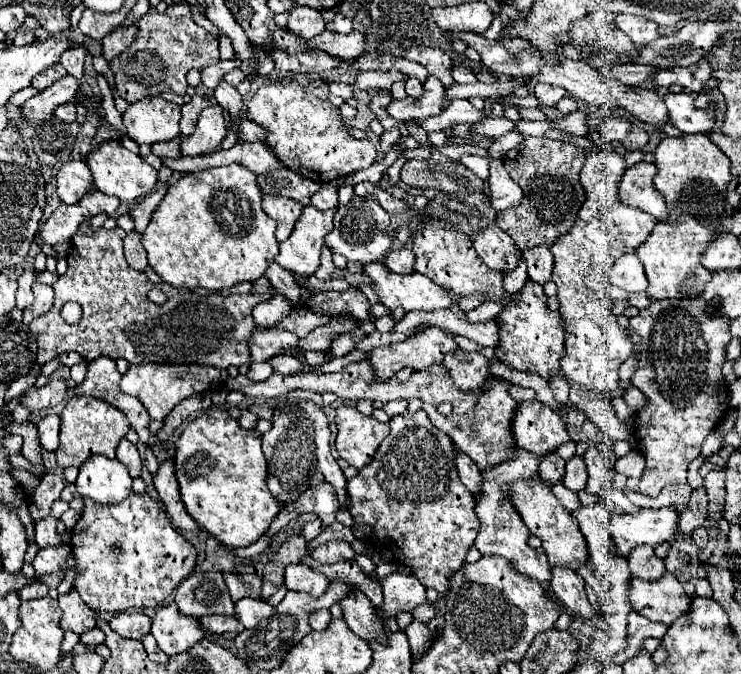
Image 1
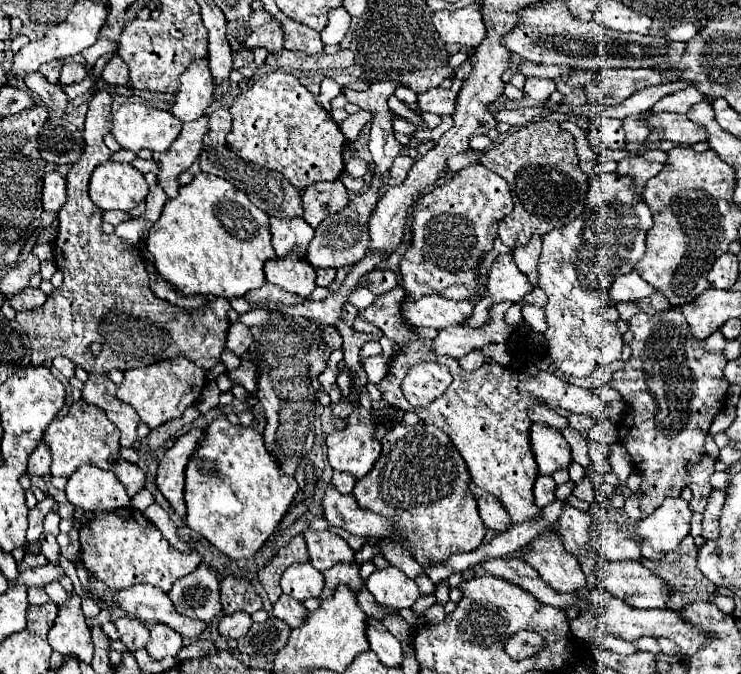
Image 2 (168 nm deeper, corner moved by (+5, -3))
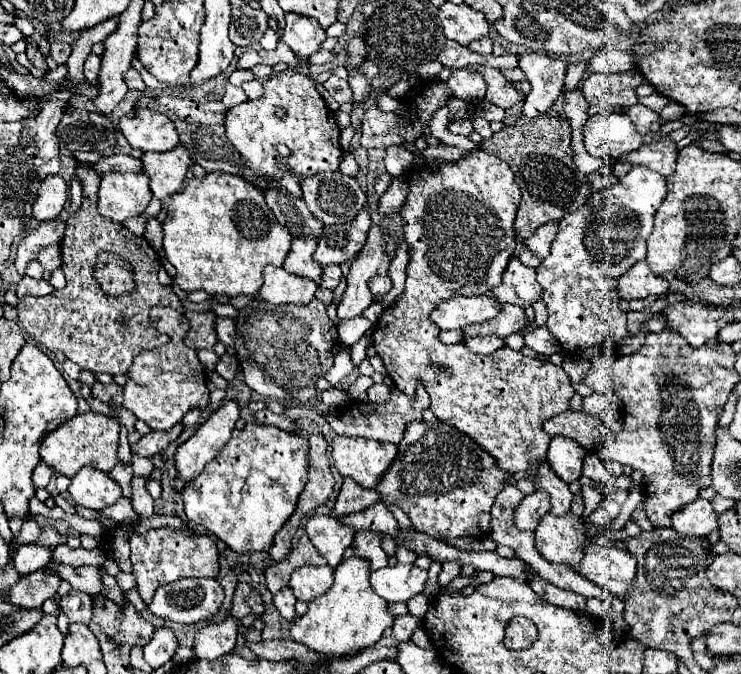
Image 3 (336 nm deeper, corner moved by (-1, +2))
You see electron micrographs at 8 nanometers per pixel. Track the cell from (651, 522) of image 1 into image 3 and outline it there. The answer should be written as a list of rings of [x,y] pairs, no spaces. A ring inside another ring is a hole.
[[[697,499],[697,501],[689,503],[687,507],[683,507],[681,511],[677,511],[673,515],[673,529],[679,533],[695,533],[699,537],[707,537],[711,531],[717,531],[717,513],[715,513],[711,501]]]

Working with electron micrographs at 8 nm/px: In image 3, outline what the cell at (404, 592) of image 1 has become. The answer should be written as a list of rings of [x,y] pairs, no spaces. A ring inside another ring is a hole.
[[[395,565],[383,567],[371,573],[373,591],[389,603],[409,601],[411,597],[419,595],[425,587],[427,571],[419,569],[417,565]]]

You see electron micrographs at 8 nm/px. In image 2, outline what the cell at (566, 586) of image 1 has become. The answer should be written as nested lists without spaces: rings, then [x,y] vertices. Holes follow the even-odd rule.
[[[539,536],[529,544],[529,548],[531,546],[533,552],[525,556],[525,562],[539,572],[549,588],[567,594],[575,592],[579,586],[585,586],[585,574],[581,572],[581,566],[577,558],[565,552],[561,538]]]

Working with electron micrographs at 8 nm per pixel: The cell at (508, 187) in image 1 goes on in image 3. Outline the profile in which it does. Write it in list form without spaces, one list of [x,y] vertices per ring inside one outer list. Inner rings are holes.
[[[475,149],[457,163],[441,163],[435,169],[429,169],[429,165],[411,165],[403,177],[409,183],[409,193],[401,207],[403,233],[411,247],[407,289],[395,299],[395,303],[383,309],[381,317],[373,325],[371,339],[375,343],[375,351],[385,361],[385,369],[399,391],[413,397],[419,381],[423,381],[423,387],[431,397],[431,411],[437,419],[451,423],[459,431],[473,437],[497,459],[501,469],[511,473],[511,483],[515,483],[525,477],[531,461],[541,461],[547,455],[551,439],[543,431],[543,421],[567,411],[569,399],[575,395],[567,373],[563,367],[525,357],[521,351],[513,351],[509,347],[503,347],[493,355],[479,357],[463,343],[445,345],[439,339],[441,329],[429,319],[429,315],[441,301],[455,295],[487,295],[501,283],[501,275],[517,245],[513,223],[521,201],[521,189],[515,183],[509,165],[483,149]]]

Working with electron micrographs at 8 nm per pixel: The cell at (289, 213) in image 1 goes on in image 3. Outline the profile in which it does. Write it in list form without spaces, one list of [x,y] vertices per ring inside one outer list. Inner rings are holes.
[[[295,237],[289,255],[285,257],[285,265],[283,269],[287,269],[293,275],[299,277],[307,277],[311,281],[315,281],[317,285],[321,285],[321,265],[315,263],[311,259],[313,251],[317,249],[317,239],[315,237]]]

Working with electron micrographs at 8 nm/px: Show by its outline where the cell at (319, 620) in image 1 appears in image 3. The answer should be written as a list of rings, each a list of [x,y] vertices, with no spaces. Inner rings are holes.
[[[283,587],[275,597],[273,597],[273,605],[279,609],[279,613],[287,619],[293,621],[295,619],[295,595],[289,587]]]

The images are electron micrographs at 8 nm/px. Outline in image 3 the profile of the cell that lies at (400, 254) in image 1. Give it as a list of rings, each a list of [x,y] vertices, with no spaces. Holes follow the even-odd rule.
[[[383,275],[383,277],[375,277],[375,279],[369,281],[369,289],[371,289],[375,301],[381,301],[381,299],[389,293],[389,289],[391,289],[391,279],[389,279],[387,275]]]

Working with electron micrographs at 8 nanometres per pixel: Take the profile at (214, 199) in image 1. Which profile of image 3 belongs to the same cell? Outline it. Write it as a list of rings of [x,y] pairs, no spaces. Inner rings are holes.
[[[207,173],[203,179],[193,177],[169,201],[169,221],[163,225],[163,249],[169,263],[177,269],[177,283],[183,291],[207,291],[211,295],[257,295],[261,289],[261,271],[273,263],[283,267],[283,259],[291,249],[291,233],[277,221],[271,223],[271,211],[259,189],[229,173]]]

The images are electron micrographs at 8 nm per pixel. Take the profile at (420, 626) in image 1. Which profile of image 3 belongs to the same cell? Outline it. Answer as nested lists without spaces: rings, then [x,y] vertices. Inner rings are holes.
[[[447,561],[447,565],[443,565],[443,571],[439,573],[439,585],[447,585],[451,579],[455,579],[461,571],[461,565],[457,561]]]

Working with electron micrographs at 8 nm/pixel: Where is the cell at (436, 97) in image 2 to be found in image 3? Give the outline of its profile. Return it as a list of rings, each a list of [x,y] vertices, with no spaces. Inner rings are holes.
[[[469,67],[463,69],[451,69],[451,77],[447,81],[447,85],[451,87],[453,95],[465,101],[473,101],[473,99],[485,99],[485,79],[481,73],[471,71]]]

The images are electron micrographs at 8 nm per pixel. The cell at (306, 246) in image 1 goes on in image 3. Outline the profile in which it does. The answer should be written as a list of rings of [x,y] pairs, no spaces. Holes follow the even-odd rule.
[[[267,265],[263,269],[263,287],[259,297],[271,305],[307,305],[315,297],[317,285],[305,277],[295,277],[283,267]]]

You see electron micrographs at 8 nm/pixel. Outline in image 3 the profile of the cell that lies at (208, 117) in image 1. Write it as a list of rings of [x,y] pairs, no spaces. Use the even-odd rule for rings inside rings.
[[[179,145],[165,153],[143,153],[141,173],[149,177],[153,197],[165,199],[183,187],[185,173],[189,169],[189,151]]]

